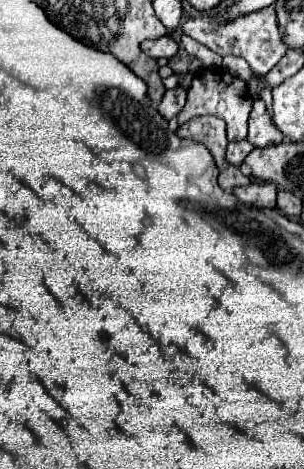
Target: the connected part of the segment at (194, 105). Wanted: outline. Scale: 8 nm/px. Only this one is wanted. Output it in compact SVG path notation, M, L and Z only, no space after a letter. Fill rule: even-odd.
M201 70L199 74L195 74L193 84L187 92L187 104L179 112L177 120L179 120L179 124L183 124L183 122L187 122L195 116L211 114L211 116L225 120L229 142L245 140L247 138L247 118L249 118L249 112L251 112L251 106L253 106L253 98L247 92L247 84L239 78L233 78L227 72L219 72L219 76L213 76L213 72L219 72L219 70ZM205 74L211 74L211 76L205 76Z

